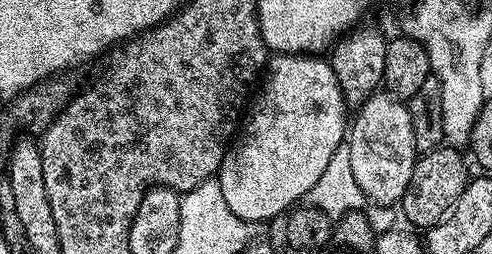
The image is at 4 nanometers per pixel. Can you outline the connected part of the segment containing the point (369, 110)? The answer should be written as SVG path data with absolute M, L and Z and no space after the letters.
M385 91L373 93L353 114L348 129L348 144L352 155L352 176L365 195L375 205L397 206L408 179L412 179L414 165L420 156L416 139L412 139L412 115L405 100L391 97Z

